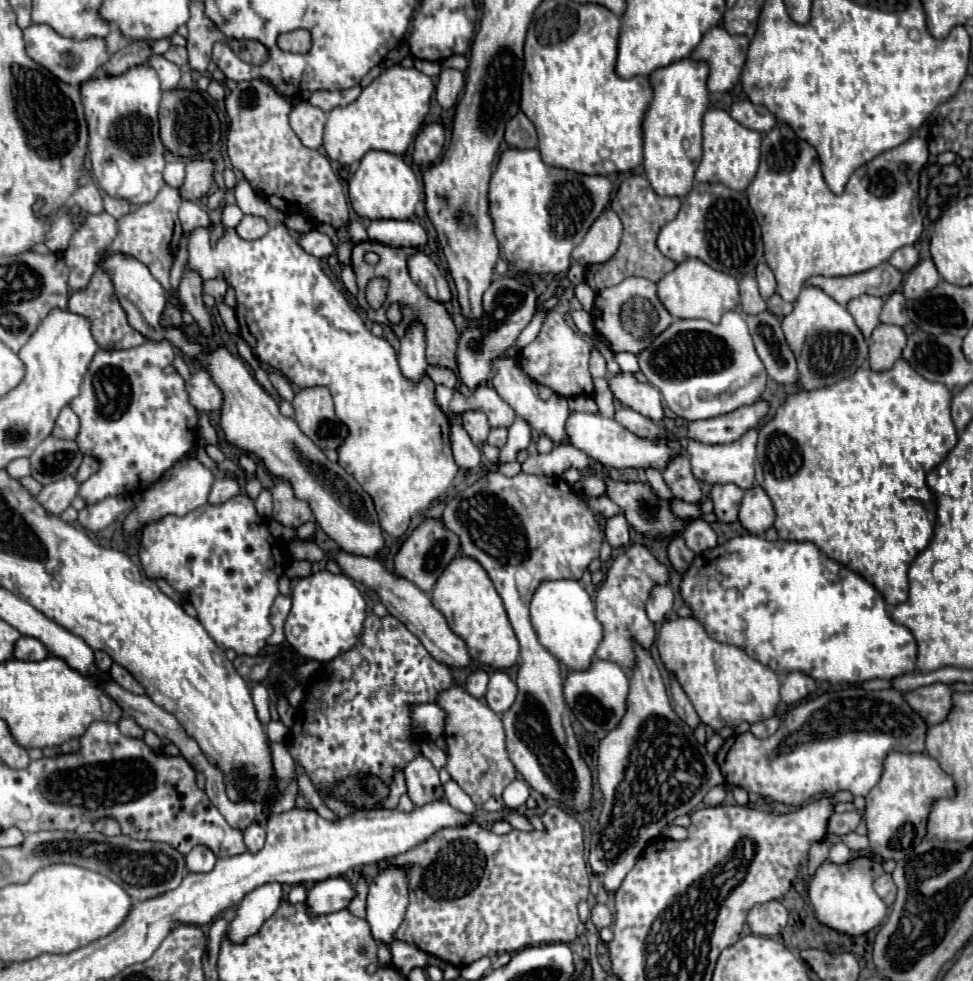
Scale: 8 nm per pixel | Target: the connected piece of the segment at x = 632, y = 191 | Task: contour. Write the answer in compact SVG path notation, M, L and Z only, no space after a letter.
M630 176L626 178L614 200L612 200L612 210L620 216L622 224L624 224L624 236L622 236L622 242L620 242L620 248L618 252L604 264L594 264L594 266L588 266L586 270L586 284L598 292L602 288L610 288L610 286L616 286L620 284L622 280L630 278L630 276L642 276L642 278L648 278L652 282L658 282L662 276L666 276L668 272L672 272L676 268L676 262L666 258L658 246L656 246L656 236L660 232L660 228L670 222L678 210L680 210L680 198L662 198L658 196L650 182L644 178L644 176Z

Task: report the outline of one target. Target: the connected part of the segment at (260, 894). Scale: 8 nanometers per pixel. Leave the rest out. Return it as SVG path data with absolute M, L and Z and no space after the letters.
M278 882L264 884L252 890L240 904L236 918L230 924L230 940L244 942L250 934L256 934L260 926L276 912L282 898L282 886Z

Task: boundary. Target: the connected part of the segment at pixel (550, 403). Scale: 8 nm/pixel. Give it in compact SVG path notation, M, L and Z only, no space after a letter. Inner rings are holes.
M498 356L496 360L492 360L492 368L494 368L492 386L502 396L502 400L508 402L518 416L526 418L534 430L538 430L544 436L552 438L556 444L568 444L568 436L564 432L564 424L566 424L566 418L568 418L570 410L568 410L566 398L558 396L558 394L552 394L550 400L546 400L546 402L540 400L538 384L534 380L530 380L530 376L526 372L522 372L516 356Z

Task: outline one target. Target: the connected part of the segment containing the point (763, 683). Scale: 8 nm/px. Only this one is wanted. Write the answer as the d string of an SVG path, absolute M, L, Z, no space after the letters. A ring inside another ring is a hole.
M688 616L688 618L676 618L676 620L664 622L664 626L660 628L660 634L658 634L658 652L660 652L660 658L666 666L666 670L676 674L684 692L692 700L700 720L704 724L708 724L712 730L718 732L724 726L734 728L740 722L754 724L754 722L760 722L760 720L774 716L776 706L780 702L780 678L778 678L778 674L774 670L770 670L768 666L760 664L758 660L750 658L742 648L736 648L730 644L720 644L720 642L712 640L708 636L708 632L704 630L704 626L696 618Z

